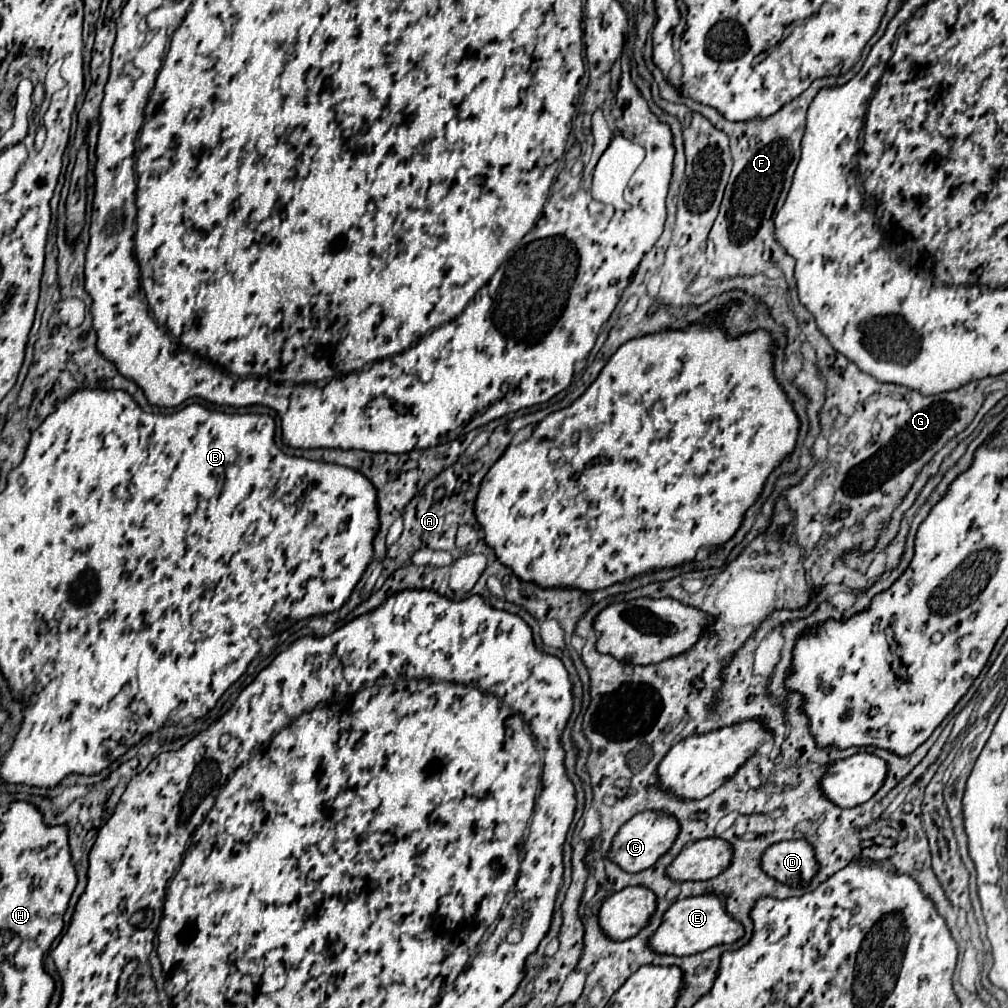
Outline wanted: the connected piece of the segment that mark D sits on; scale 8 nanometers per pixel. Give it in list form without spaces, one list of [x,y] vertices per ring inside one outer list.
[[[803,839],[773,843],[761,855],[761,869],[791,887],[807,885],[817,873],[813,847]]]

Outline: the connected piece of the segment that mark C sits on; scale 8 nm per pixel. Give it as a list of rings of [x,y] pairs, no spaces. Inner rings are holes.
[[[653,811],[639,813],[631,821],[627,821],[613,837],[607,859],[619,865],[627,873],[639,873],[643,869],[649,869],[673,845],[677,833],[679,833],[679,823],[675,817],[665,813],[653,813]]]

